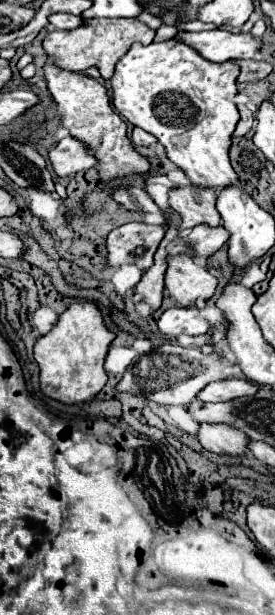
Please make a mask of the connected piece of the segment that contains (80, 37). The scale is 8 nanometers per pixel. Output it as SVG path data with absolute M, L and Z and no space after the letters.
M88 19L72 31L50 31L42 45L56 67L64 71L84 71L94 65L98 67L102 79L110 79L116 63L128 53L128 47L132 47L136 41L148 45L152 39L154 31L136 19Z

